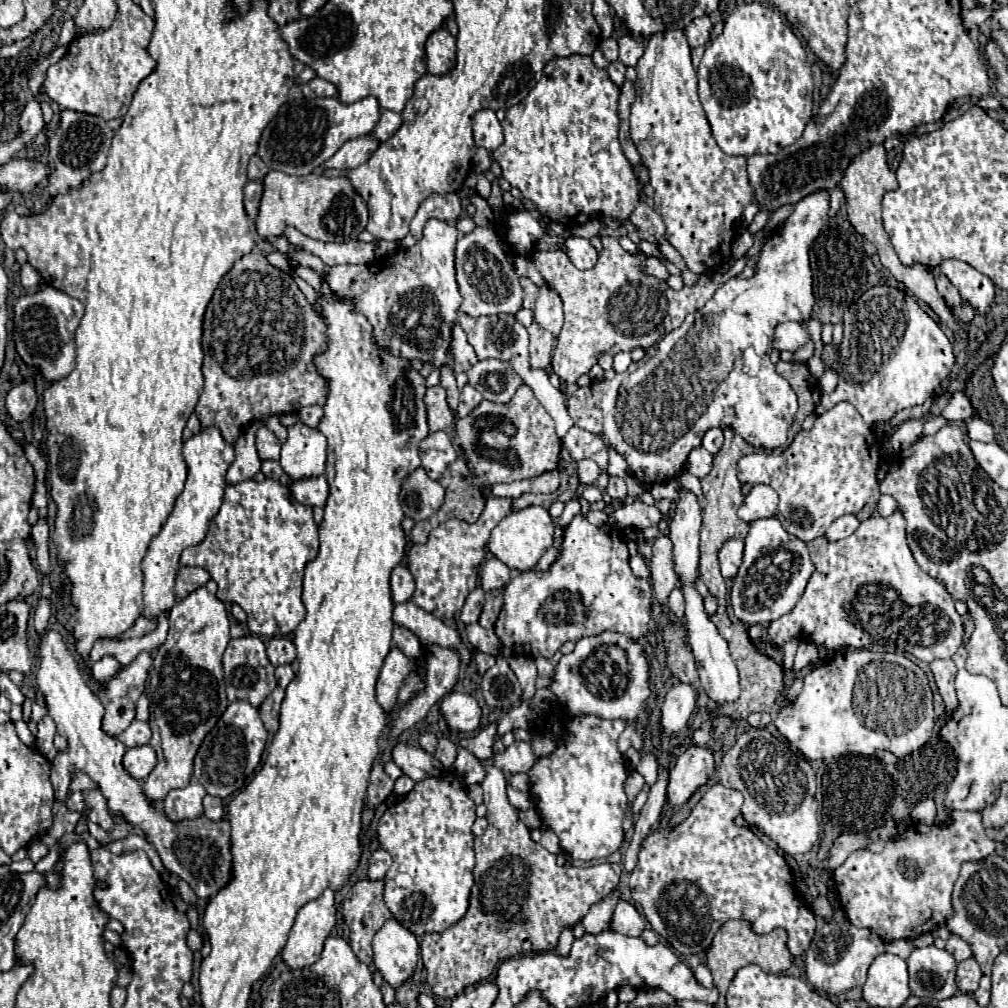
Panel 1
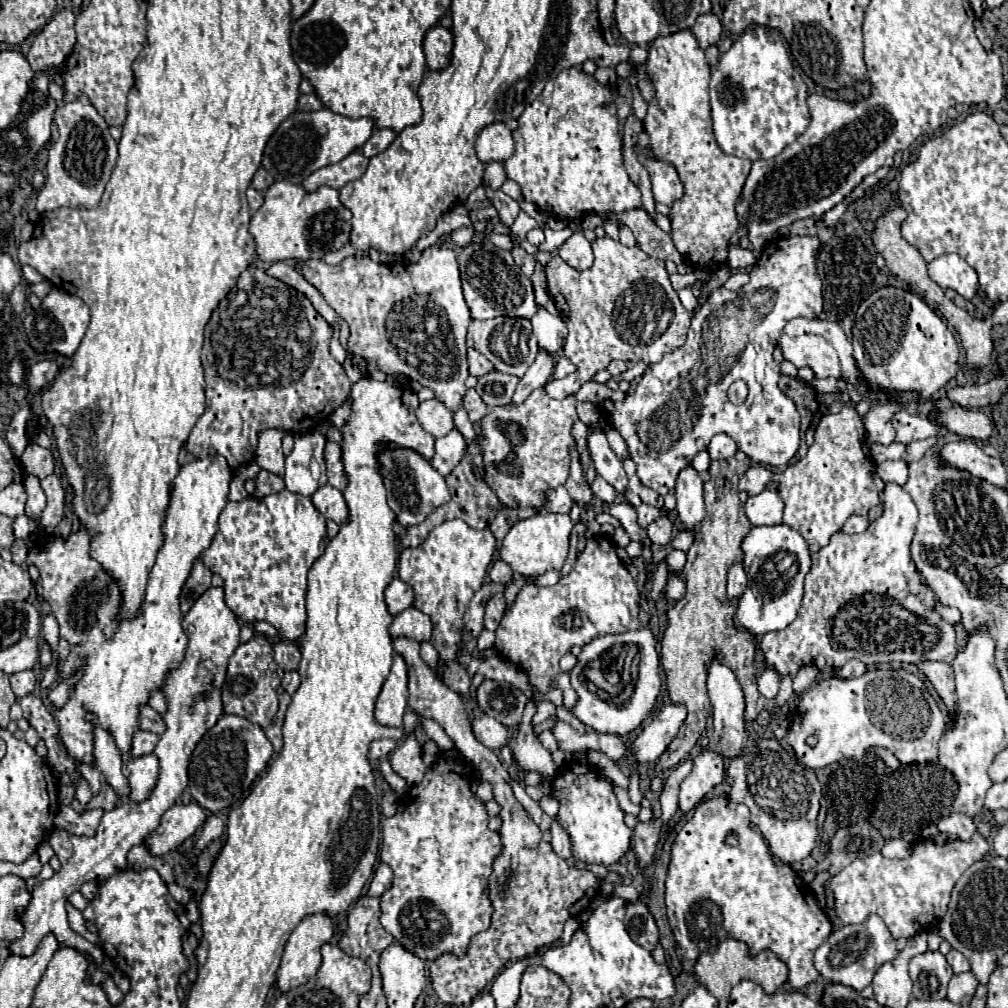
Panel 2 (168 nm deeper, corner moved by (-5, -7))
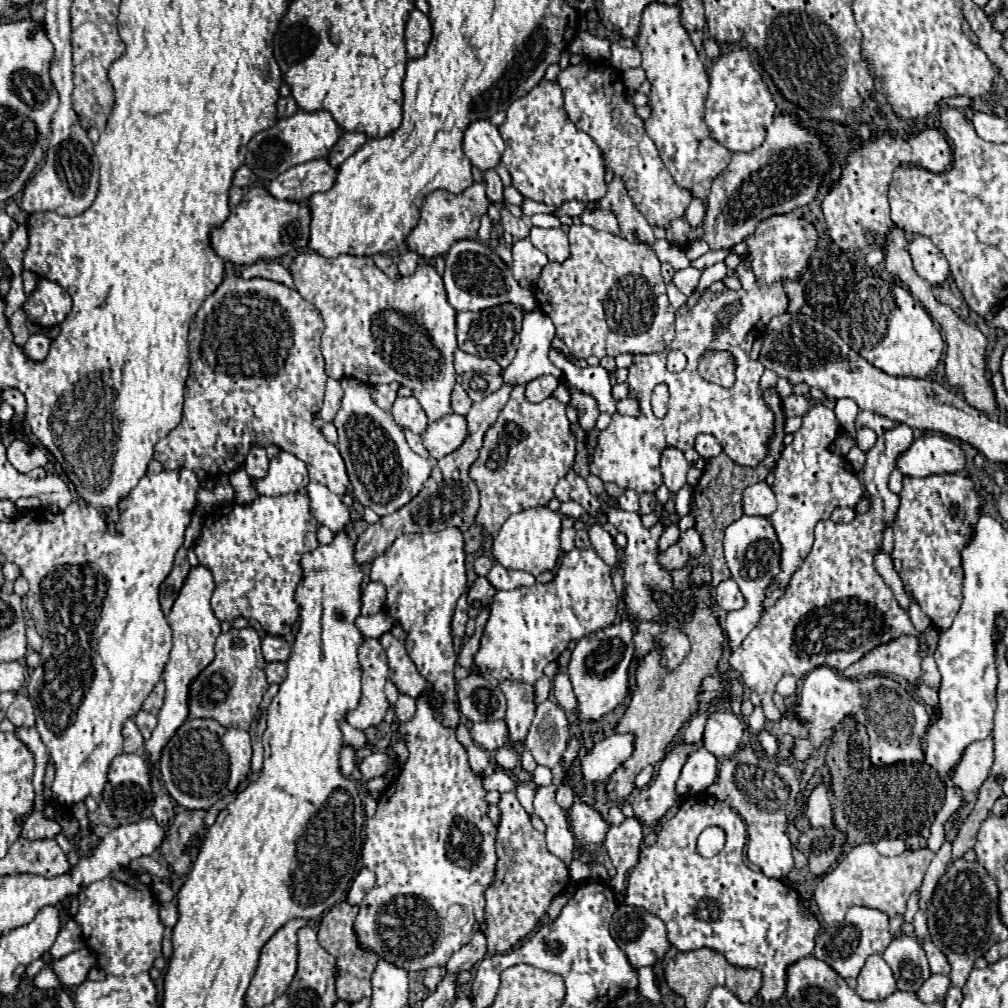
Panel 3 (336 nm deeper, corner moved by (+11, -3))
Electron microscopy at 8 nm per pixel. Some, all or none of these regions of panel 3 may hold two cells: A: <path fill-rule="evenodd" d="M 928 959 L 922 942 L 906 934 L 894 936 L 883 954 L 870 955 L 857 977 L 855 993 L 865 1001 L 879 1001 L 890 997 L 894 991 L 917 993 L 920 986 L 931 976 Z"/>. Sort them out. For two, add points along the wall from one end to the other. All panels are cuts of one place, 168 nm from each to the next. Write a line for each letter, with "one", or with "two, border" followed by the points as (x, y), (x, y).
A: two, border (882, 954), (881, 956), (892, 971), (897, 989)

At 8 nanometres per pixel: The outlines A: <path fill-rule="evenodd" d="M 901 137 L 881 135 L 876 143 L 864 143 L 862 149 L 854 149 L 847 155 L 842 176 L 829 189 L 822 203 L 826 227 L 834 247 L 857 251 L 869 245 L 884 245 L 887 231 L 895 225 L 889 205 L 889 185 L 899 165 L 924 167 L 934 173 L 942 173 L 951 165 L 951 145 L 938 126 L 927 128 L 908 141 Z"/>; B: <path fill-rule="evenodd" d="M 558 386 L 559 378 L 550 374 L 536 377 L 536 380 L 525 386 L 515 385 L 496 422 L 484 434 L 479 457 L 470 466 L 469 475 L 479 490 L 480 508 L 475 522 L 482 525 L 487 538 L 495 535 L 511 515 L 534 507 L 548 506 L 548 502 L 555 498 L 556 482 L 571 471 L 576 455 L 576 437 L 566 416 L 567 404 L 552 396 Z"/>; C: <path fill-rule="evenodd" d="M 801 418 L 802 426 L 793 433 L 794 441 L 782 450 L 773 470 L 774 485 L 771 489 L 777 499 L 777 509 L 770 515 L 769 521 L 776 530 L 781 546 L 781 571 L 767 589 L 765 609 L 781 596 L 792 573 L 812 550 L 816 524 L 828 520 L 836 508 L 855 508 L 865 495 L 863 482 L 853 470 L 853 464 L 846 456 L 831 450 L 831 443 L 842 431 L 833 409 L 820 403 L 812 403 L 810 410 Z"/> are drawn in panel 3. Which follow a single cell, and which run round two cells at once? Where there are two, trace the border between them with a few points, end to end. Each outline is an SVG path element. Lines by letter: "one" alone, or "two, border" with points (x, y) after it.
A: one
B: two, border (525, 386), (525, 396), (532, 402), (539, 402), (551, 396)
C: one

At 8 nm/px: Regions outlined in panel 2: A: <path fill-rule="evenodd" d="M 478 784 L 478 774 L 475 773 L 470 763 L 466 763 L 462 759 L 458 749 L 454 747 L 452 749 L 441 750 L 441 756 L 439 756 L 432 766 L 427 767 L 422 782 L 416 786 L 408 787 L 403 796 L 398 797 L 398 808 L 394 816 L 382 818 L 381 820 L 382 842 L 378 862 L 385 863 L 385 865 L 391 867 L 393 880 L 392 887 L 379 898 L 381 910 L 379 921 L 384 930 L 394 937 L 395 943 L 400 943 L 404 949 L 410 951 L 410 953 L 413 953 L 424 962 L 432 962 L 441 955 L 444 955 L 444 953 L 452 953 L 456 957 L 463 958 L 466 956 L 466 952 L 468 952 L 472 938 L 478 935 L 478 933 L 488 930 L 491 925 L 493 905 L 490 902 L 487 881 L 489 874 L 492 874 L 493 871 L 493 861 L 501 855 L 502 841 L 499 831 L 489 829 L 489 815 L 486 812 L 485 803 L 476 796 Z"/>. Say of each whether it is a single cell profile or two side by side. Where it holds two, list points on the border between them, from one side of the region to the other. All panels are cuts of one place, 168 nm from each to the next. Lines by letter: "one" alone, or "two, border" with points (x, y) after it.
A: one

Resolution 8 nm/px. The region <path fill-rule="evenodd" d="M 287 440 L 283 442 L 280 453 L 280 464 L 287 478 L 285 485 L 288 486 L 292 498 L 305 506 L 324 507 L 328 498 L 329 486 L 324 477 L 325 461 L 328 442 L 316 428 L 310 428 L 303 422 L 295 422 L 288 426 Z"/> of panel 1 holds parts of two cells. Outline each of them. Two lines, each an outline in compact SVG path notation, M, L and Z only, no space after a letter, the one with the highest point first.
M300 421L286 429L288 436L280 453L285 478L301 480L324 475L328 445L325 436Z
M324 475L301 480L287 479L285 485L296 502L311 507L324 507L326 504L329 486Z

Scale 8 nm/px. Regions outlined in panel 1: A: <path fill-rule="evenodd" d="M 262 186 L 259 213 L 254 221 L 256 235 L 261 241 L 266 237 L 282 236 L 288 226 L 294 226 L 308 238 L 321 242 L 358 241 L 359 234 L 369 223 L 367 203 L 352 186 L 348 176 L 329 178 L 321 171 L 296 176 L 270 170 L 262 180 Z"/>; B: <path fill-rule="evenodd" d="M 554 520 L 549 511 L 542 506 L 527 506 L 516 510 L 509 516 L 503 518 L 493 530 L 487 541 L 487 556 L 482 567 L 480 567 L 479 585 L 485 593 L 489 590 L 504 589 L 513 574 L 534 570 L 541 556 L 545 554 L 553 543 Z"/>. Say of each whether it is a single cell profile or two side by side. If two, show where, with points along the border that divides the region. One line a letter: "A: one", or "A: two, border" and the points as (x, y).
A: one
B: two, border (489, 556), (498, 557), (513, 572)

